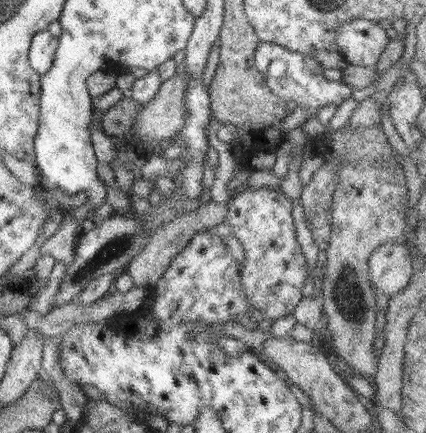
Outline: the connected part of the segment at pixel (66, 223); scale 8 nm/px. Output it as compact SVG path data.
M65 208L62 226L40 249L41 256L52 255L56 261L63 262L66 267L75 261L74 249L81 231L71 212L72 210Z

